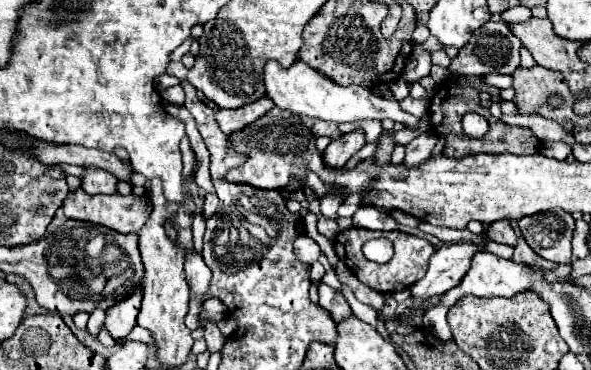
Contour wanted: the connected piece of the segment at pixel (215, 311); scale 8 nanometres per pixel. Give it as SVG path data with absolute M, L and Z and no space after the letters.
M209 298L209 300L205 302L203 314L199 314L199 318L211 318L211 320L215 320L215 324L217 324L217 322L221 322L221 320L225 318L225 314L227 314L225 306L223 306L217 298Z

